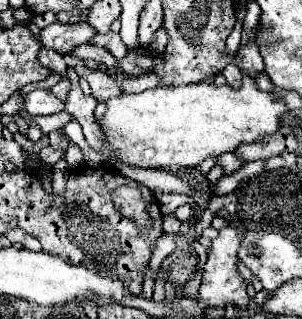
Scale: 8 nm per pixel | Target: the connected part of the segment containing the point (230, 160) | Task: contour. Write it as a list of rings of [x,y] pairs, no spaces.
[[[230,152],[230,154],[222,154],[220,160],[216,160],[216,164],[222,166],[224,174],[232,174],[232,172],[236,172],[244,164],[244,160],[240,160],[234,152]]]

